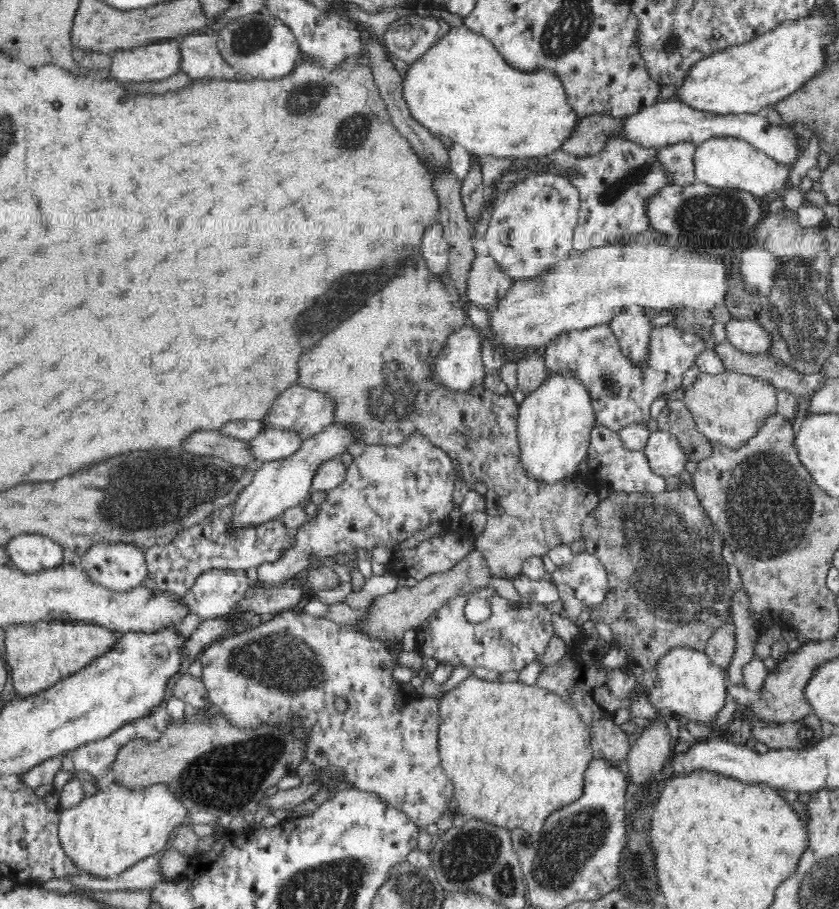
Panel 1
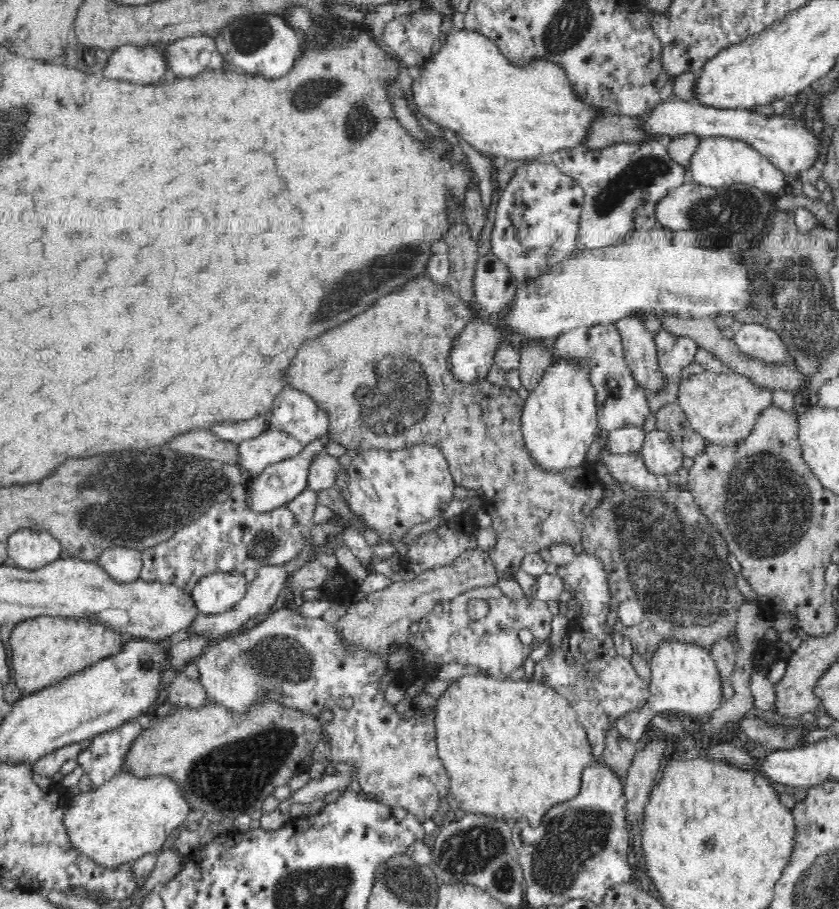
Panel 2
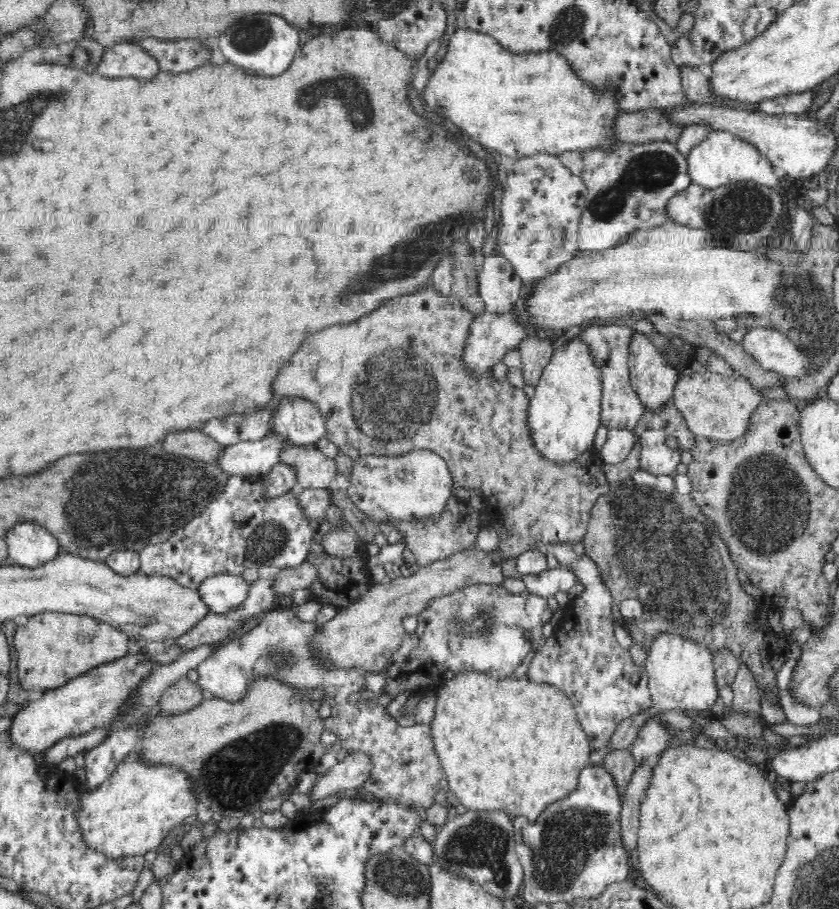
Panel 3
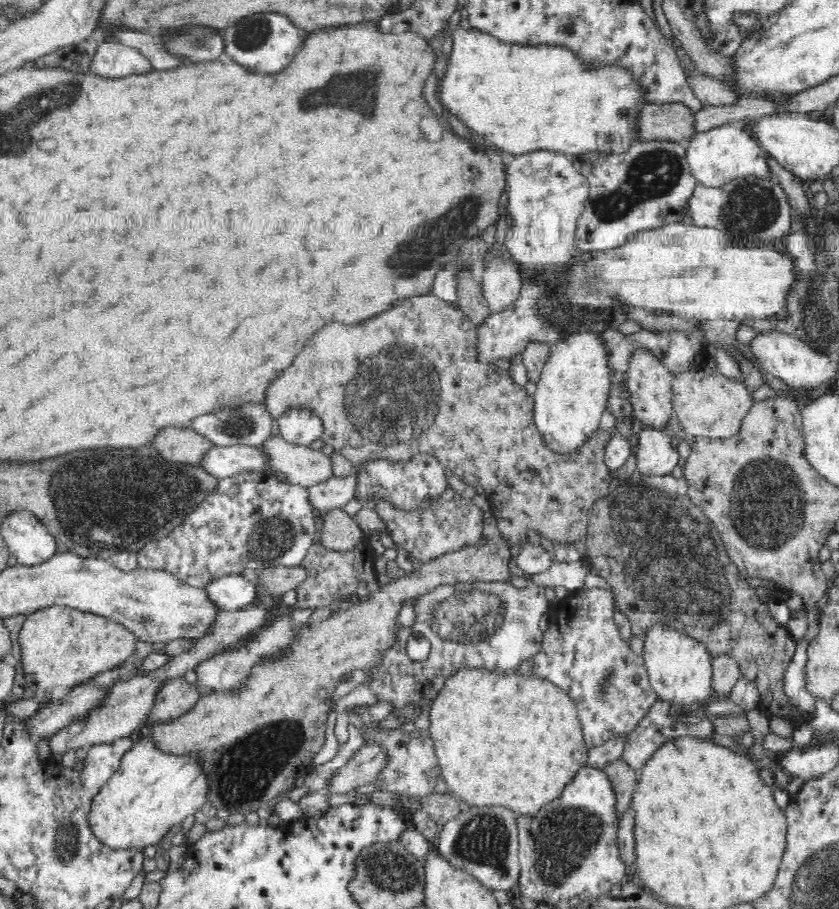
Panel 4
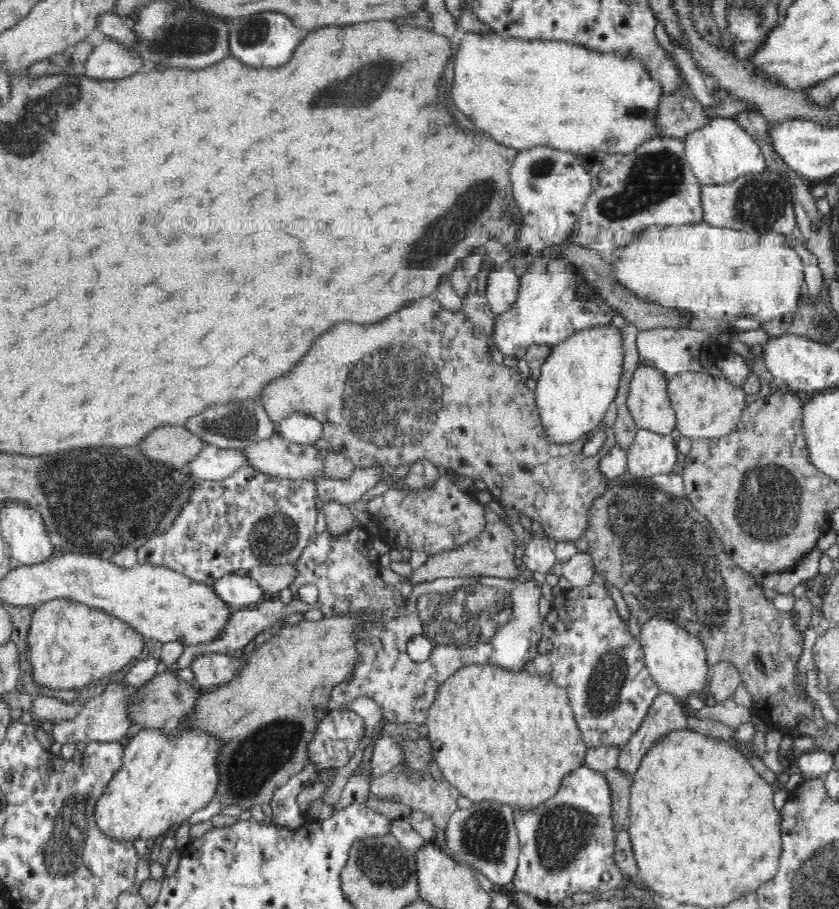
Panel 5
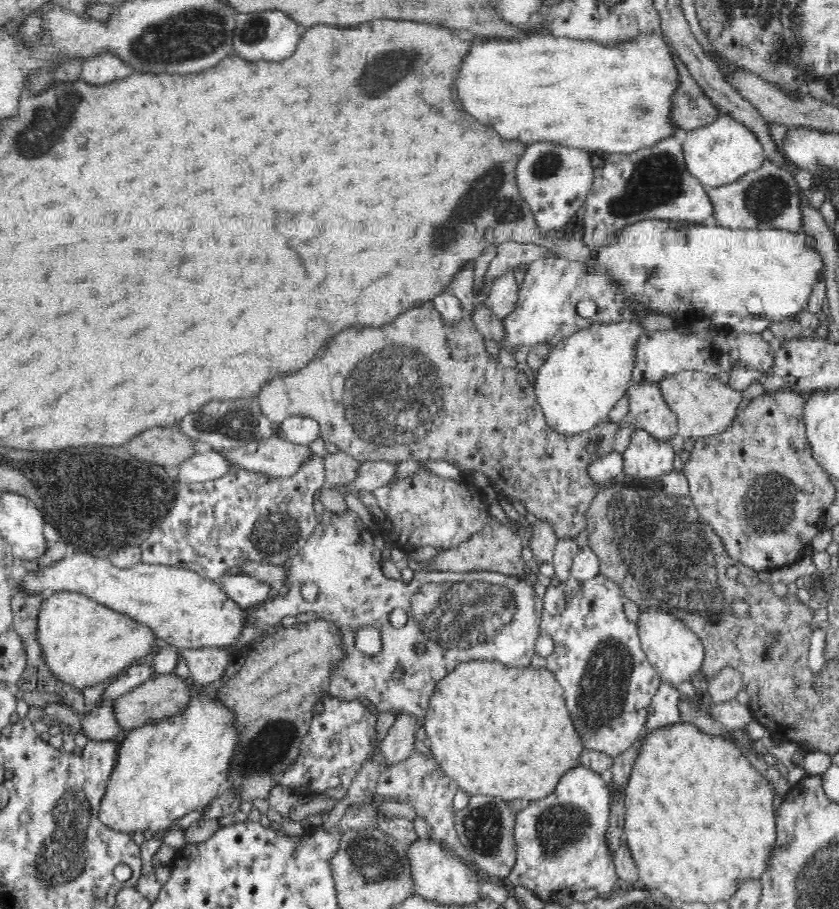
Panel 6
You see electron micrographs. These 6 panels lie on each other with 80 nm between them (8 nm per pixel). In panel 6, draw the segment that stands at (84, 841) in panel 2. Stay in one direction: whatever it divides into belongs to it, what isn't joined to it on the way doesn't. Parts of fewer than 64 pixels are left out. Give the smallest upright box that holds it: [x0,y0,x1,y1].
[99,688,243,836]

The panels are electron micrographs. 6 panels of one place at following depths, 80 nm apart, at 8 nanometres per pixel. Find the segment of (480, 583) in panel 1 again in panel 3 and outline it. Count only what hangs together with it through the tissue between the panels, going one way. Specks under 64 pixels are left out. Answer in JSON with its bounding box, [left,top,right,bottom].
[307,546,506,673]

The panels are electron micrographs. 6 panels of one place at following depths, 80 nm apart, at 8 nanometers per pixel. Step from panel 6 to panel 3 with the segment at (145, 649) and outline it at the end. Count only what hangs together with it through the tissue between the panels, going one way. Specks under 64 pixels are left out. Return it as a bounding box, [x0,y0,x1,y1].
[14,611,130,691]

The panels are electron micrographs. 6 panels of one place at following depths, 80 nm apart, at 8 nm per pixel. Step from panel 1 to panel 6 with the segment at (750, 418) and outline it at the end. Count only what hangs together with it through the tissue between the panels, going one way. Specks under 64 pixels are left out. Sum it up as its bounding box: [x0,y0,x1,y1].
[658,370,743,438]

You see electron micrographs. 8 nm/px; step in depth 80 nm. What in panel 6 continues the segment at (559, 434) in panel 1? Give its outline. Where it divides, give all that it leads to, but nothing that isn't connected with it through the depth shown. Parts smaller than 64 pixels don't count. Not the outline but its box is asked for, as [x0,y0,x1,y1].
[533,321,646,434]

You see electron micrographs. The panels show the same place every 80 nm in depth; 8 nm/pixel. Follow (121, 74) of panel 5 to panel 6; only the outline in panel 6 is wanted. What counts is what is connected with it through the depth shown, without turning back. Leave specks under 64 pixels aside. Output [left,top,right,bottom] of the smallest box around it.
[80,54,134,86]

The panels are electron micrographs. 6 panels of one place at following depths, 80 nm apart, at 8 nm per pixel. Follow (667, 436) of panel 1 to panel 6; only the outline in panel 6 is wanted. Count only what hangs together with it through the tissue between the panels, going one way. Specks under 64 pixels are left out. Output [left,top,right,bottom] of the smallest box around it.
[621,429,676,479]

